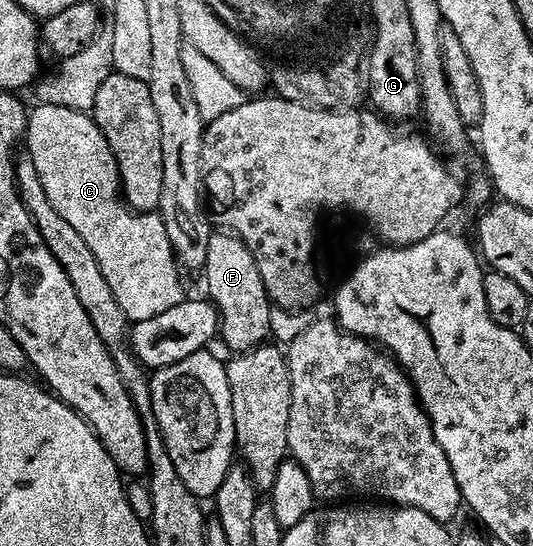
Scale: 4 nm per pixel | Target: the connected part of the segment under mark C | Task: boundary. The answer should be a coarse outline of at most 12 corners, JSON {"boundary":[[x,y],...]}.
{"boundary":[[38,102],[43,193],[138,323],[180,303],[161,216],[123,202],[92,114]]}

